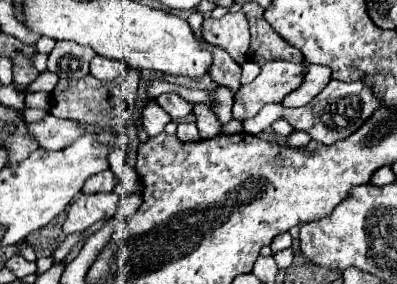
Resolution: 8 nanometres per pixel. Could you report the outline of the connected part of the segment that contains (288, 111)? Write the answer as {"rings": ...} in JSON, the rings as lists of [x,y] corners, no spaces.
{"rings":[[[332,80],[318,96],[312,100],[312,104],[306,104],[304,108],[284,108],[282,104],[268,104],[264,106],[256,116],[246,118],[248,120],[248,134],[258,134],[264,128],[268,128],[276,118],[286,118],[294,130],[304,130],[312,136],[312,140],[322,144],[334,144],[338,140],[348,138],[354,134],[376,110],[380,108],[380,102],[376,96],[372,96],[372,90],[362,82],[340,82]]]}

